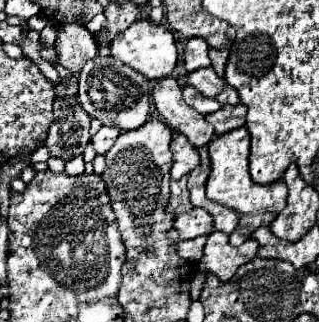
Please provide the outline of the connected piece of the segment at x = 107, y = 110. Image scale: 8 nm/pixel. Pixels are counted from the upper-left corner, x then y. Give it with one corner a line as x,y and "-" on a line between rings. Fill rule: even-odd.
97,55
81,69
79,103
93,119
99,119
103,125
131,131
149,119
149,81
131,67
125,67
121,61

